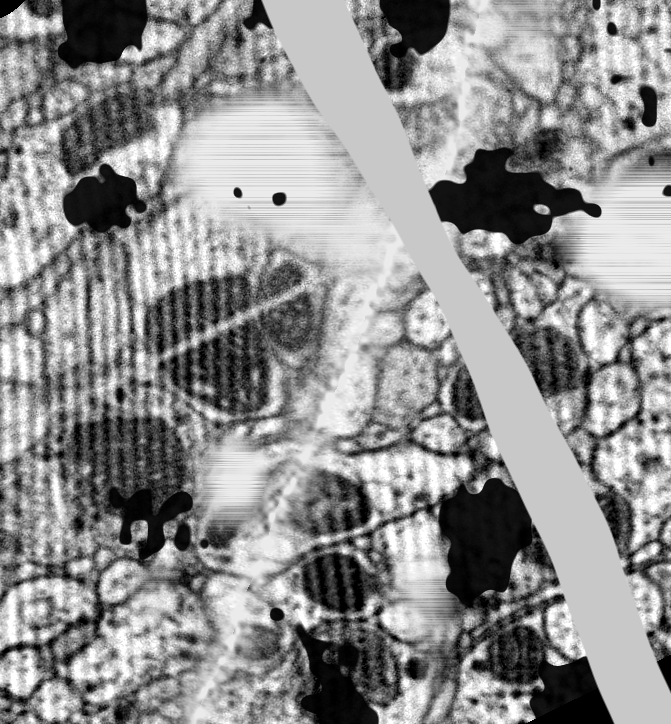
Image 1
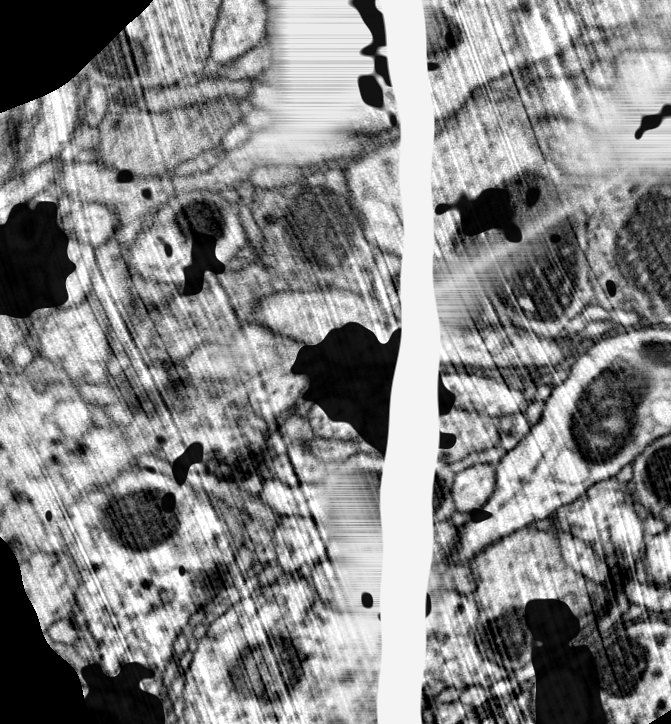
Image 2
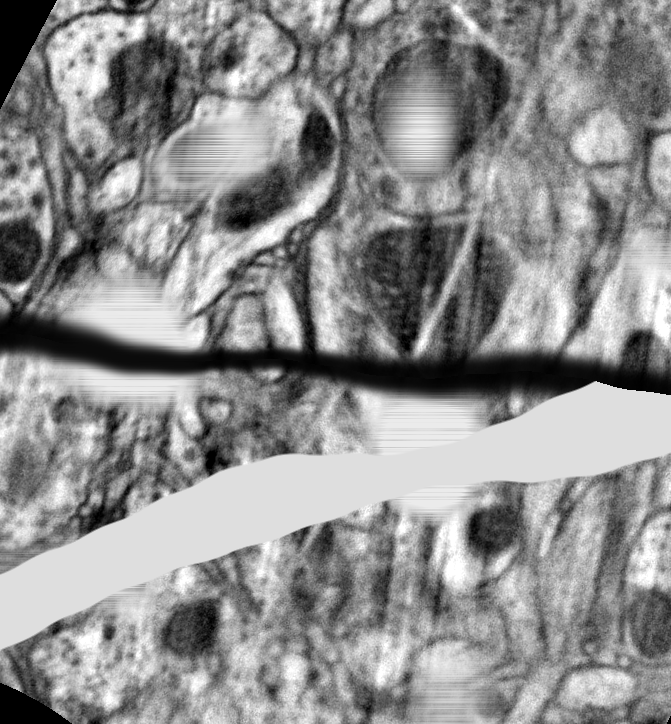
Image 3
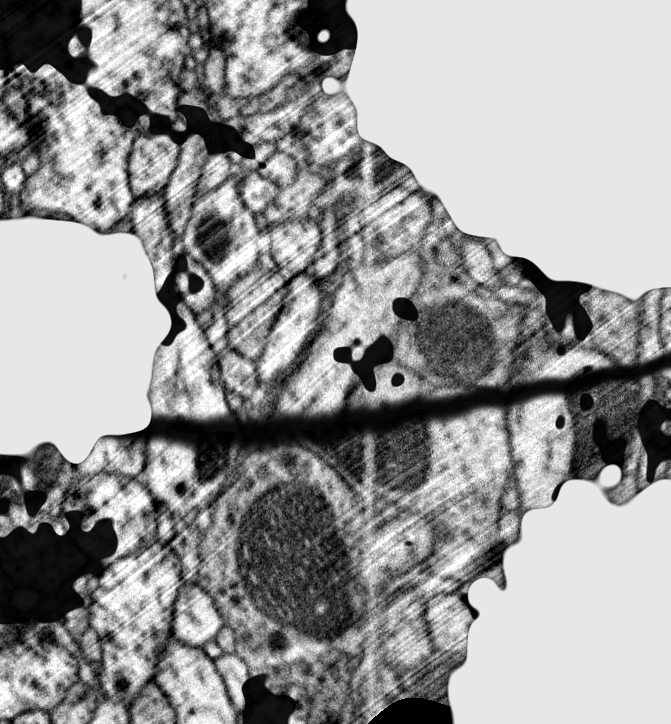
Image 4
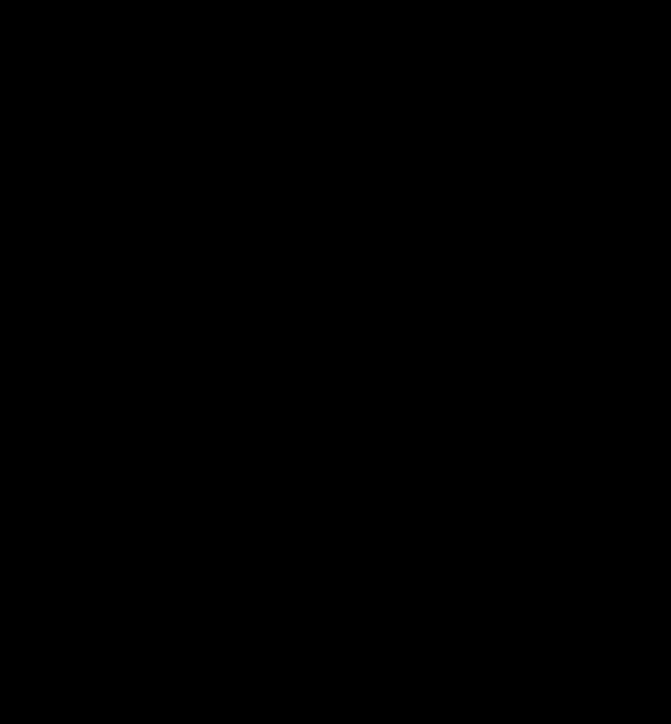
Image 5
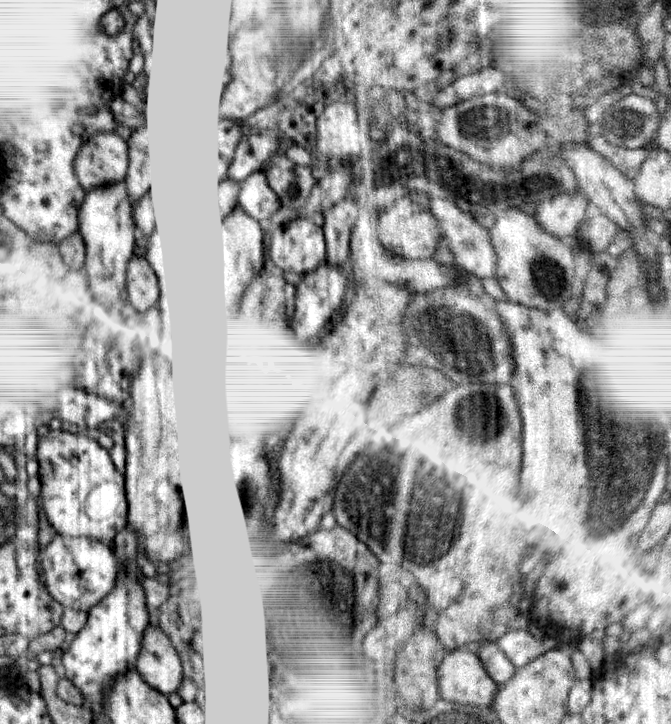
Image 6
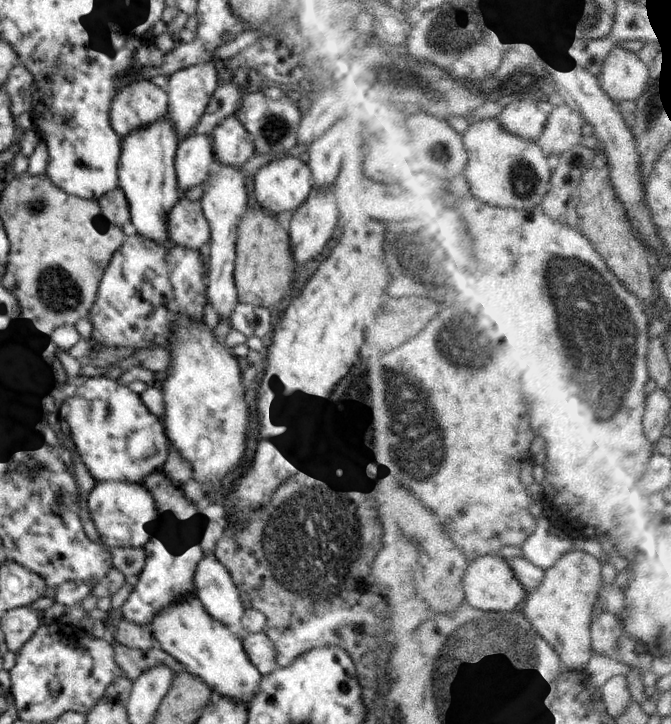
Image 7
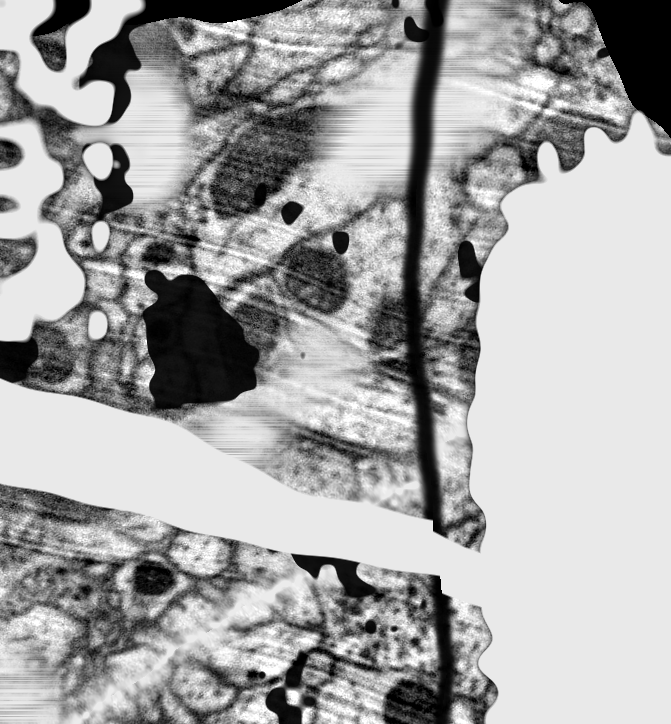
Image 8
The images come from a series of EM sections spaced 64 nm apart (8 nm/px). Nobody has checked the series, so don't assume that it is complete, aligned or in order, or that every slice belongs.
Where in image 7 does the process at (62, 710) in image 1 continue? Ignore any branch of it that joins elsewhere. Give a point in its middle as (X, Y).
(152, 686)

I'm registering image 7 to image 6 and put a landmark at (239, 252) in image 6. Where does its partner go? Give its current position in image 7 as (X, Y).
(223, 198)

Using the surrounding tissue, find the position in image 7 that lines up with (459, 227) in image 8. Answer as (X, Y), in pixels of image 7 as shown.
(468, 539)

